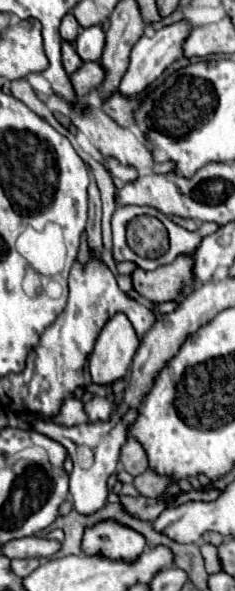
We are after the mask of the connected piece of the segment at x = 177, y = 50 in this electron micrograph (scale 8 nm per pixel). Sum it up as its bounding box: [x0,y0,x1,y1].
[119,22,189,98]

